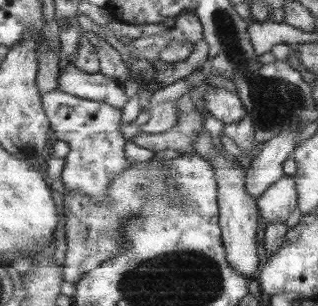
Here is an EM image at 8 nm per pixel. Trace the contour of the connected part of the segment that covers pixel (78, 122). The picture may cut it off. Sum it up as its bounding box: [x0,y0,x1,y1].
[42,86,143,204]

